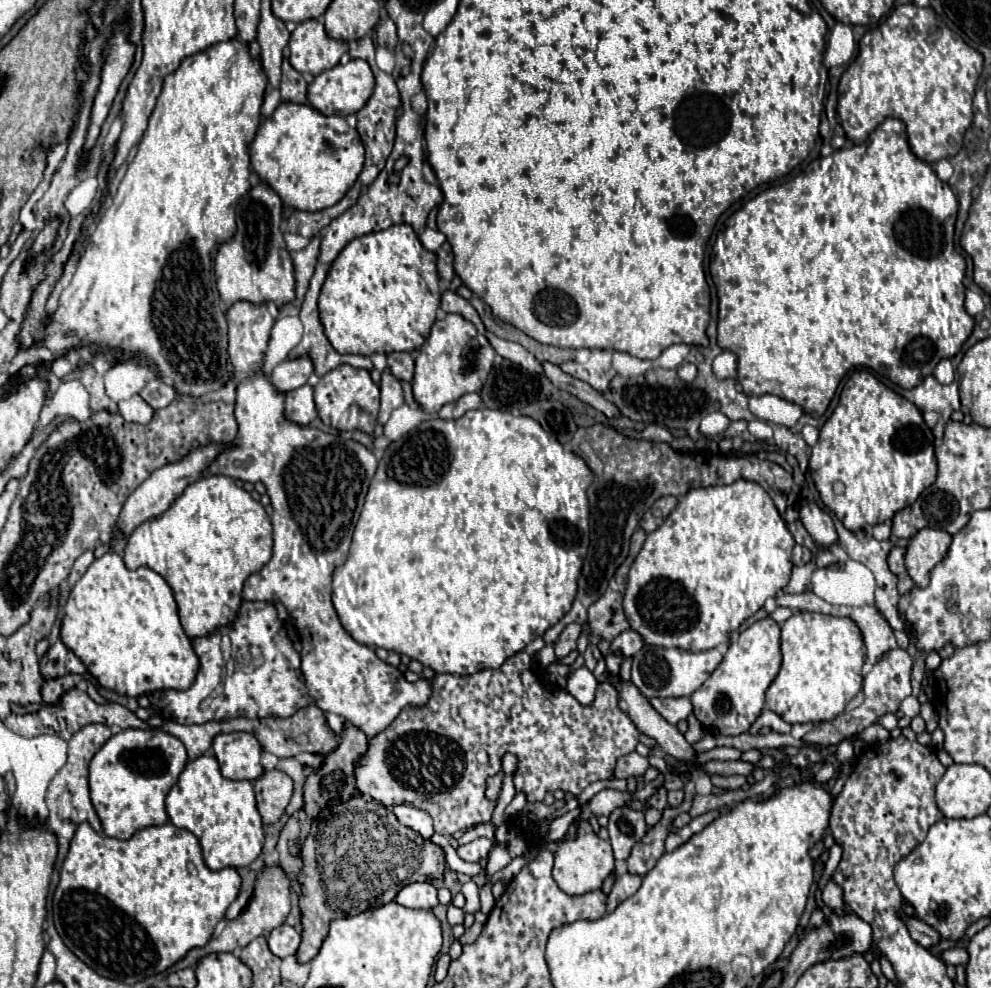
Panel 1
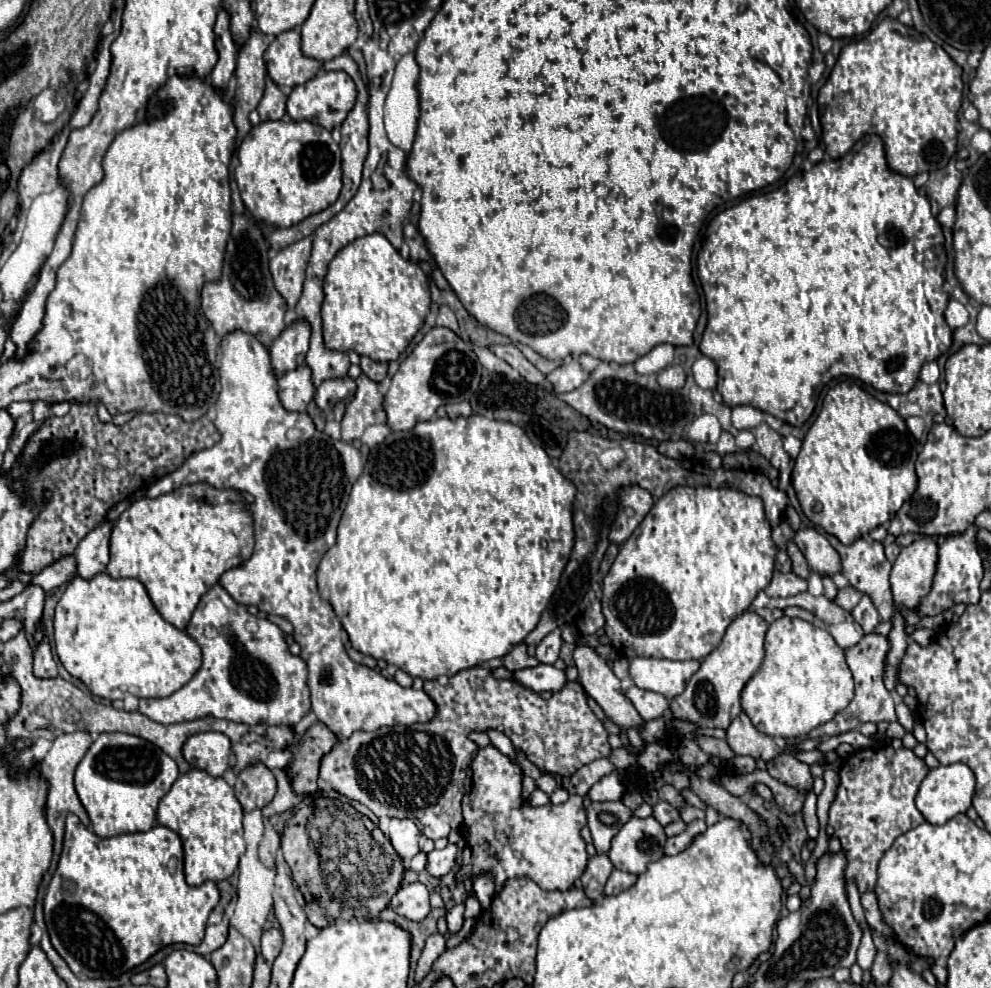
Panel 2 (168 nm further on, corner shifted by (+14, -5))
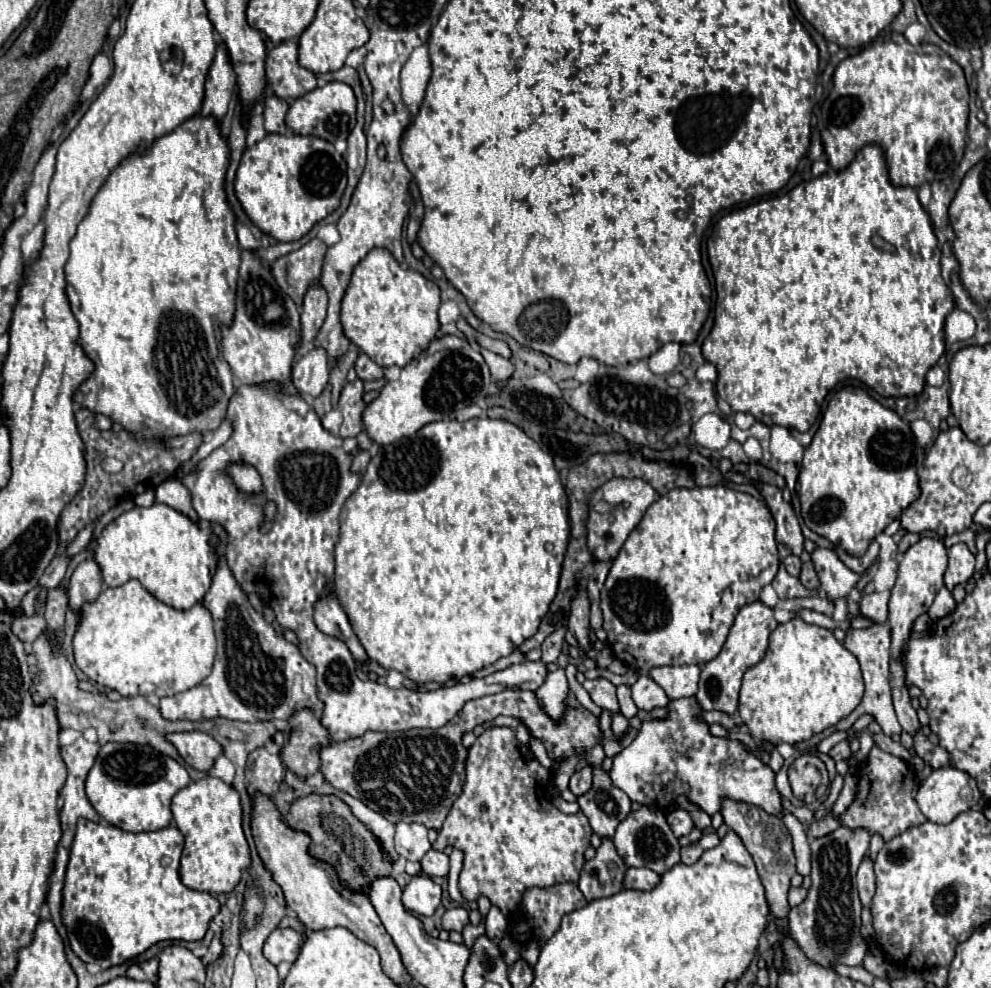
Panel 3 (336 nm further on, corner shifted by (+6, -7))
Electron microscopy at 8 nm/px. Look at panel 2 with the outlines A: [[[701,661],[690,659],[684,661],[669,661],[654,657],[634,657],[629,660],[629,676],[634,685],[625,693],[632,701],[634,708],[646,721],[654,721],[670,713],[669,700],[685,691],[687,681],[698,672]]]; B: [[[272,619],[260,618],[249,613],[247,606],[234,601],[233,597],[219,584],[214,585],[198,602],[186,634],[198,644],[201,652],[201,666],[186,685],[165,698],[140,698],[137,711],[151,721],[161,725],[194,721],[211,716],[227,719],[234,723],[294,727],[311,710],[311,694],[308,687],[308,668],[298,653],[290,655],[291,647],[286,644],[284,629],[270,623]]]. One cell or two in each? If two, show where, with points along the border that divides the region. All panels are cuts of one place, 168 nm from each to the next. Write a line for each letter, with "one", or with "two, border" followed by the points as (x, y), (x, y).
A: two, border (633, 685), (643, 690), (657, 692), (669, 699)
B: one

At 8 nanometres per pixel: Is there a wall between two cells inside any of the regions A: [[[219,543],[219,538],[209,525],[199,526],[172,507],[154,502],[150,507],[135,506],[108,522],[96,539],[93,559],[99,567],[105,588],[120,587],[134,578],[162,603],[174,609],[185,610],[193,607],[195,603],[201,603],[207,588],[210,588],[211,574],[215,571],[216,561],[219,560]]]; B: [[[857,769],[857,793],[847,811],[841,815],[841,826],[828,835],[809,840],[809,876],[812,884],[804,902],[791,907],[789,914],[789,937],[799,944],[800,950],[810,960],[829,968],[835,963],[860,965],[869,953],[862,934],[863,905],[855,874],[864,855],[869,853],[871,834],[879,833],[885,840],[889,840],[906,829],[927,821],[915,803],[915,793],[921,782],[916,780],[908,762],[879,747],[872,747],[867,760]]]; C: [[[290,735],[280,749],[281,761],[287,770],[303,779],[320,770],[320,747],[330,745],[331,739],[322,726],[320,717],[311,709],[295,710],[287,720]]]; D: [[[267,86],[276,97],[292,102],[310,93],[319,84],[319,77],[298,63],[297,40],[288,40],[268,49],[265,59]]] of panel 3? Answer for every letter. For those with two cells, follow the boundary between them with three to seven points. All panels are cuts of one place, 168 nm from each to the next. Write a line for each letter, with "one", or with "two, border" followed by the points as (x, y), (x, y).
A: one
B: two, border (841, 826), (863, 826), (870, 834)
C: one
D: one

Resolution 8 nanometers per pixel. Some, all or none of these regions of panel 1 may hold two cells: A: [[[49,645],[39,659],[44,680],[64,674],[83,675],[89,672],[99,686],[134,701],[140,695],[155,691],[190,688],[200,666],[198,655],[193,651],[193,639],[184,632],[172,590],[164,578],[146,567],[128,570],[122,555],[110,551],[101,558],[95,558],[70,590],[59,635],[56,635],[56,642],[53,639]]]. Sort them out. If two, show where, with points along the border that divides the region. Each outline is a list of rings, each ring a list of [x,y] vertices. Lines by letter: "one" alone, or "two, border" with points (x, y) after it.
A: two, border (59, 635), (63, 643), (82, 662), (87, 671)

